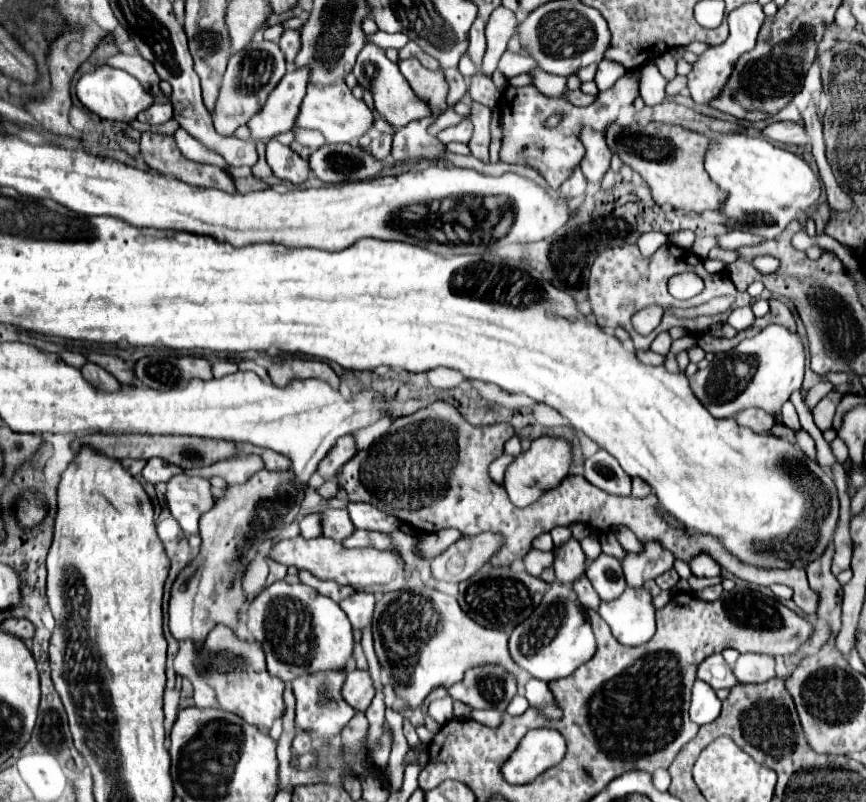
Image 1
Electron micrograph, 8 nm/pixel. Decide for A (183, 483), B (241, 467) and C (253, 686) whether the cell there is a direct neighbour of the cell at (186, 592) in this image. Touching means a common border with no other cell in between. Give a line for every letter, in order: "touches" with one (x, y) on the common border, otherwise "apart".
A: touches (203, 513)
B: touches (247, 479)
C: touches (212, 629)

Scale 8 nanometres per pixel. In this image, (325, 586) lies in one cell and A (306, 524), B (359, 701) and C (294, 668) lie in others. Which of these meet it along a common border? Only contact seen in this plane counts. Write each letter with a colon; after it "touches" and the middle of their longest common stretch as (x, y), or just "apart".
A: apart
B: apart
C: touches (317, 592)

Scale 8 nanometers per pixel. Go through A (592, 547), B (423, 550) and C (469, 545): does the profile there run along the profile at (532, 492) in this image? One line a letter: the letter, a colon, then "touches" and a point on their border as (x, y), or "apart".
A: apart
B: apart
C: apart

